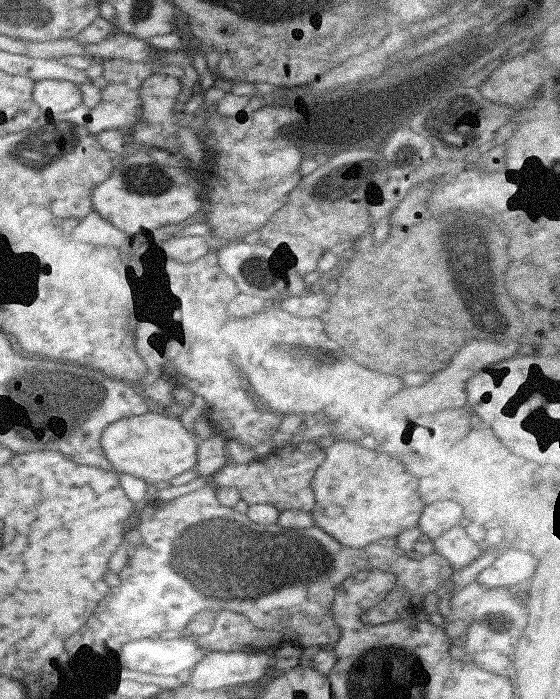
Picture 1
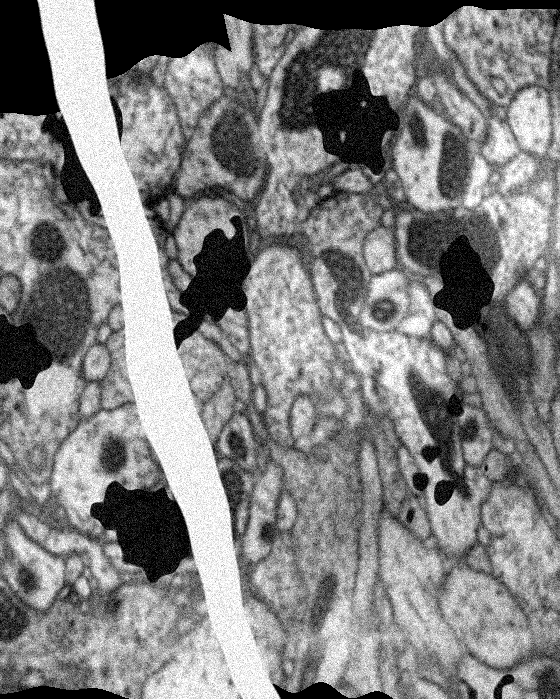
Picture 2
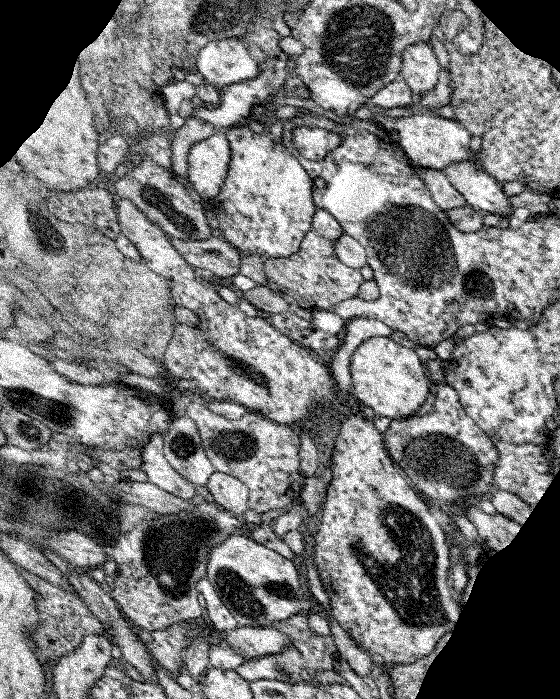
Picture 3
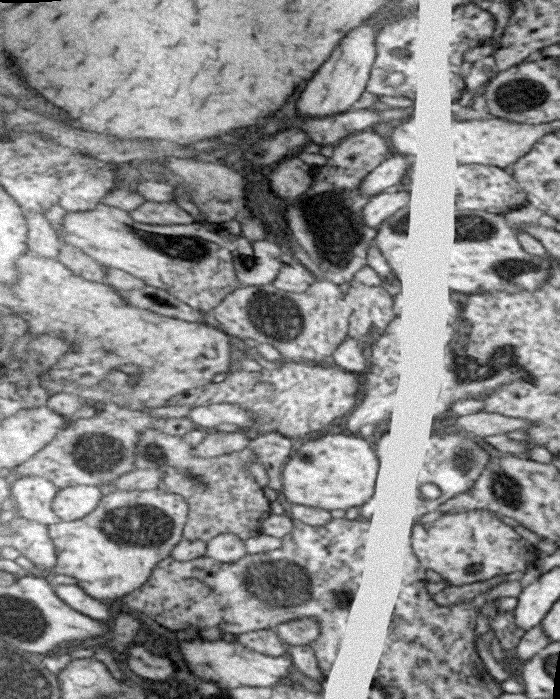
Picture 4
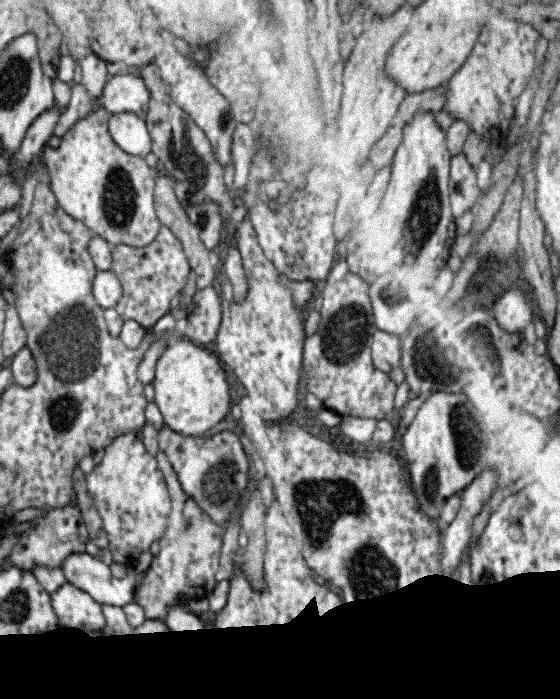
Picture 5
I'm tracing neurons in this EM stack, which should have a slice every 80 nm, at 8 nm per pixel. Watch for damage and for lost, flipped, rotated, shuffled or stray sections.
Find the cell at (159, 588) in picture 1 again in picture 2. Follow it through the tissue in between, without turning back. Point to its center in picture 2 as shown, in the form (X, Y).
(72, 274)

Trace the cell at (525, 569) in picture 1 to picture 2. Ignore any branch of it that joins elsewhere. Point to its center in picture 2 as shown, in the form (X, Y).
(35, 575)

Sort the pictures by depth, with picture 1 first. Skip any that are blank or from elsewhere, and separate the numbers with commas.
1, 3, 2, 5, 4

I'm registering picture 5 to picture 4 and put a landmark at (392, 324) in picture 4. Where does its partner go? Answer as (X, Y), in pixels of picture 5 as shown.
(361, 422)

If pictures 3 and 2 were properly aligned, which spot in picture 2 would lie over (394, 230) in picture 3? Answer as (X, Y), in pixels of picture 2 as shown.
(57, 340)

